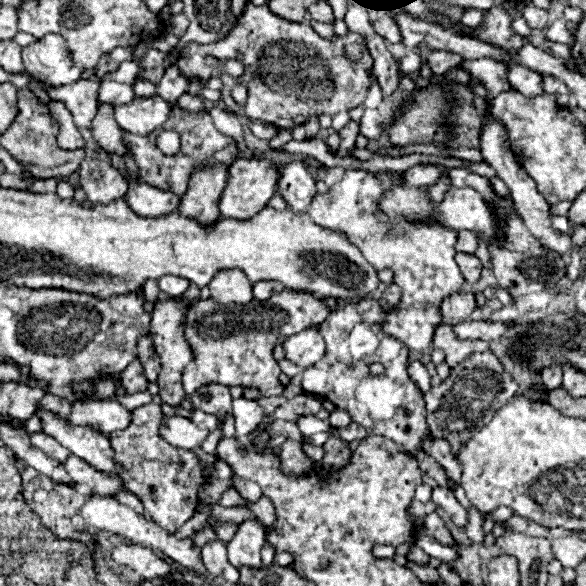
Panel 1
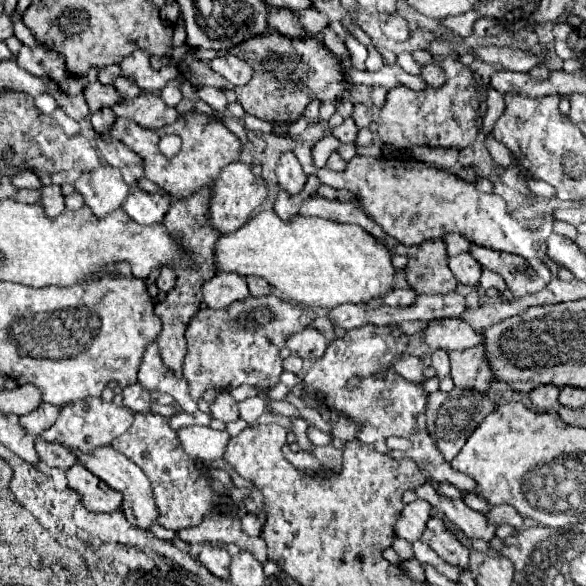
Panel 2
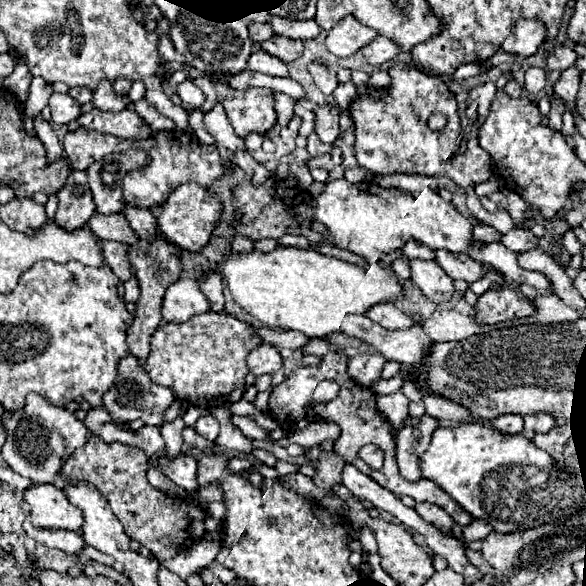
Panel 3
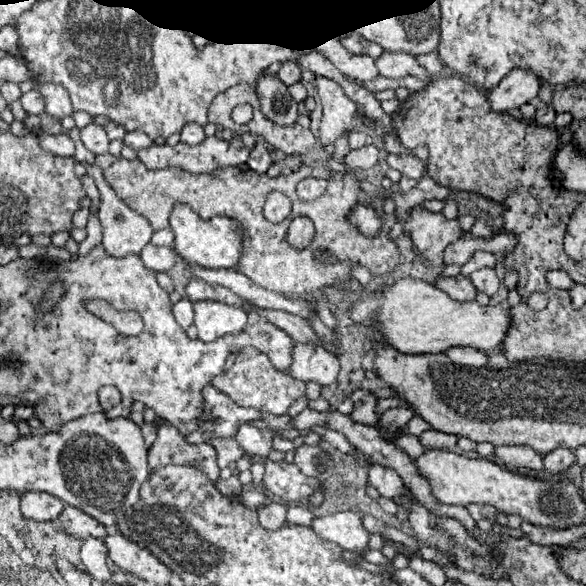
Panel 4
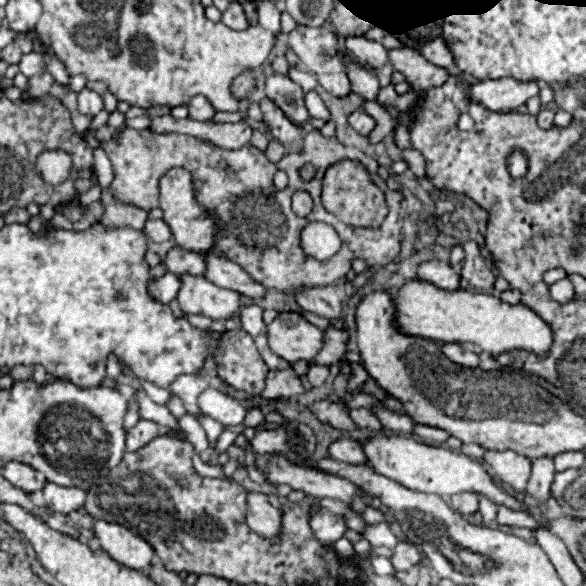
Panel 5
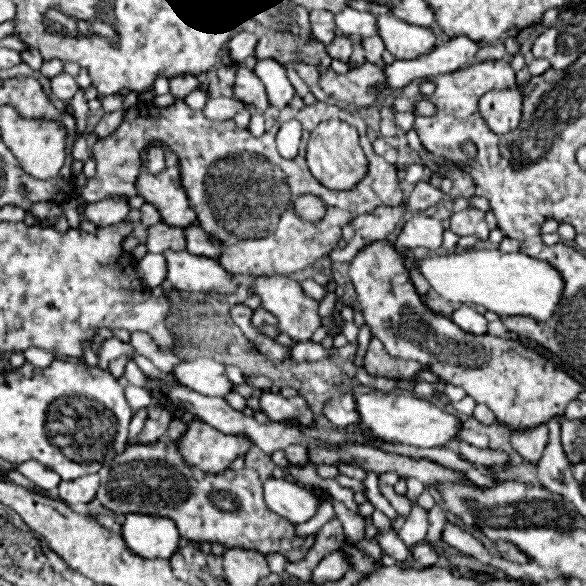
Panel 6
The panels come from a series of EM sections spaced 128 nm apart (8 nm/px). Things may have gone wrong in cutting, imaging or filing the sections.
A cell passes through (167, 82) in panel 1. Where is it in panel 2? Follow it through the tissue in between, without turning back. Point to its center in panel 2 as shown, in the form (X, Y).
(171, 94)

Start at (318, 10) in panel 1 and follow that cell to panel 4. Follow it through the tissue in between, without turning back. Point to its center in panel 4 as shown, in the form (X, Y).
(290, 74)

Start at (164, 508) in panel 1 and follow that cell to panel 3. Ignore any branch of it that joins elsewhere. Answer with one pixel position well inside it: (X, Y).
(119, 471)

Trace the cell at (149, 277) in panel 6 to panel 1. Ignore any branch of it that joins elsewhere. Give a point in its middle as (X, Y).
(175, 286)

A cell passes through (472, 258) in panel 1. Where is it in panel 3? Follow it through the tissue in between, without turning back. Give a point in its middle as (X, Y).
(433, 282)

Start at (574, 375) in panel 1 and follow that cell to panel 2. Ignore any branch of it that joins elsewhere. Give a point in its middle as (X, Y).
(572, 397)

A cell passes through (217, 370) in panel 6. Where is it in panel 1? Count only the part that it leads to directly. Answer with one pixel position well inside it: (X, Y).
(248, 414)

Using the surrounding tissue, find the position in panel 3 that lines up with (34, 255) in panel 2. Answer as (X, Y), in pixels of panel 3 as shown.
(0, 261)

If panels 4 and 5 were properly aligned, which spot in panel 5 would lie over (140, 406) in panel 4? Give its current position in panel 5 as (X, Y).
(126, 377)

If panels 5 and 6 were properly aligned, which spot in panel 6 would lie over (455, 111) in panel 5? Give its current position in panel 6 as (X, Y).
(434, 68)

